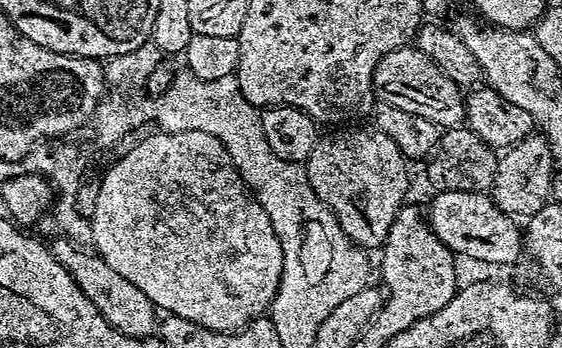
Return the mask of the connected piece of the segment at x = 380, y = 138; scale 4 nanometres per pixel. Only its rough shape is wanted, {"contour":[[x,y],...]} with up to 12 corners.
{"contour":[[374,126],[320,137],[303,164],[354,245],[378,249],[408,161]]}

